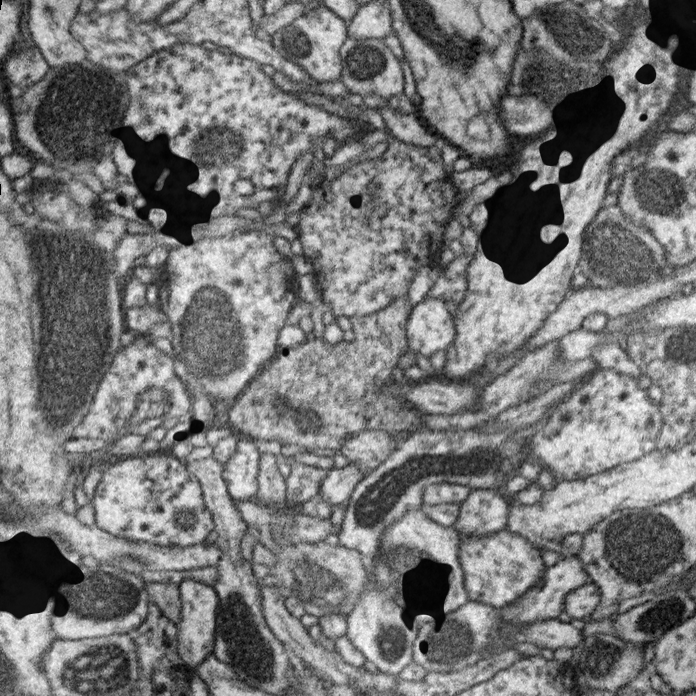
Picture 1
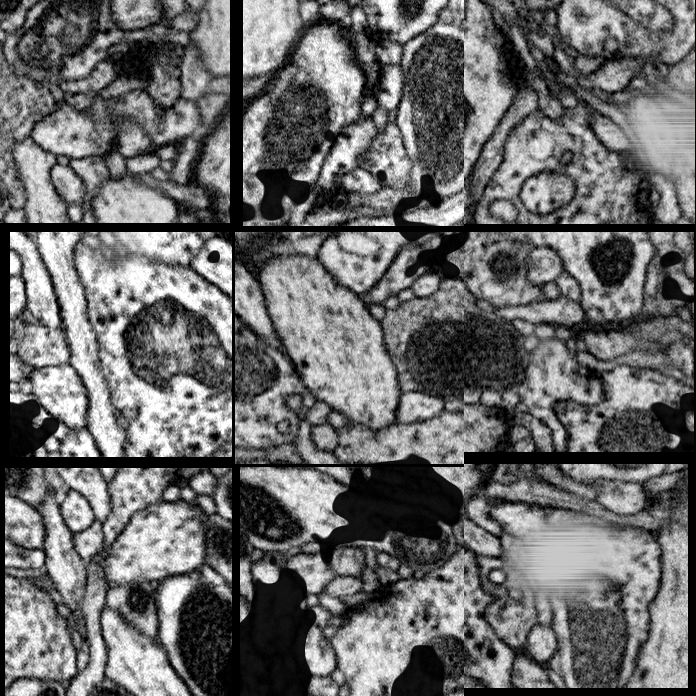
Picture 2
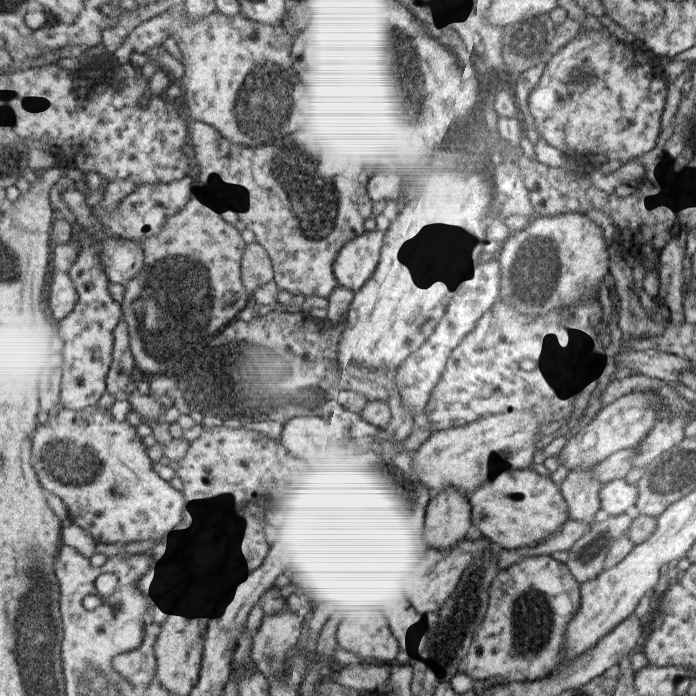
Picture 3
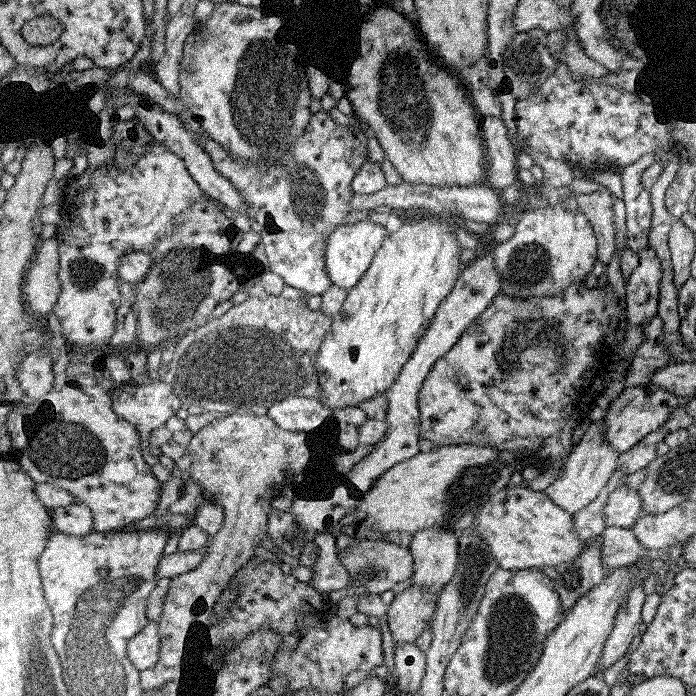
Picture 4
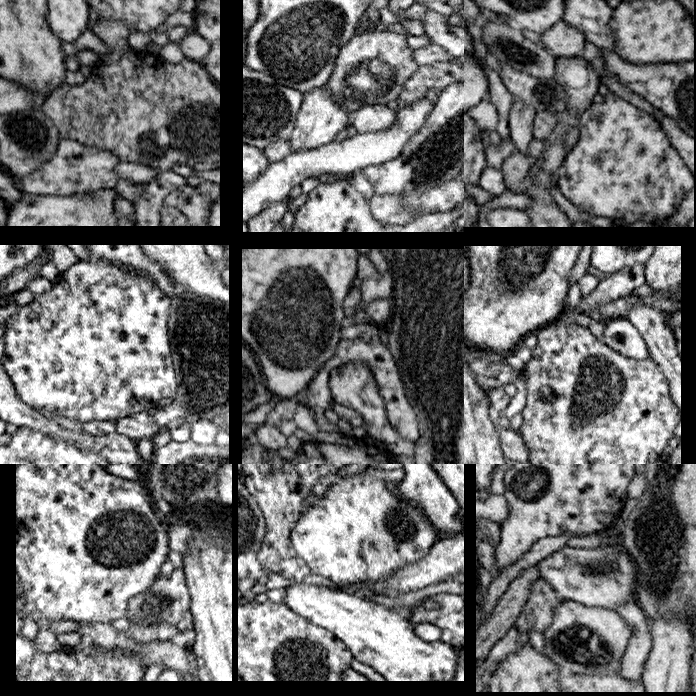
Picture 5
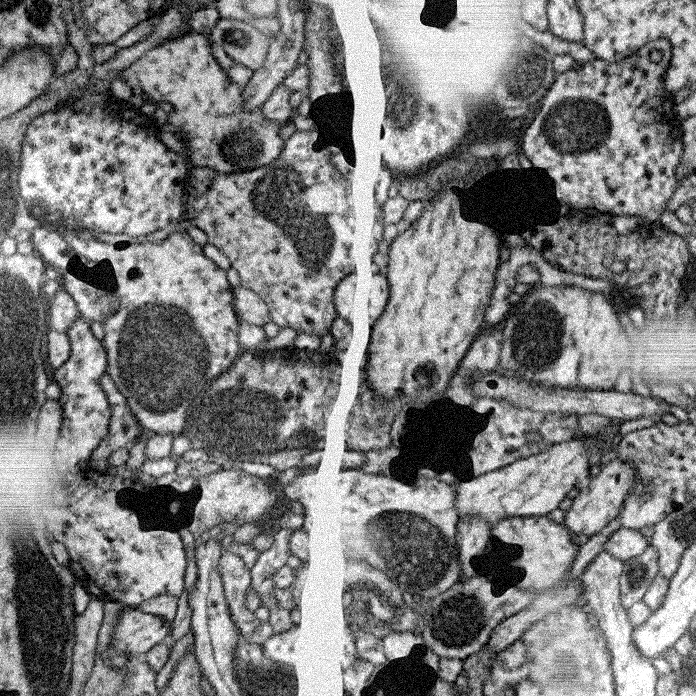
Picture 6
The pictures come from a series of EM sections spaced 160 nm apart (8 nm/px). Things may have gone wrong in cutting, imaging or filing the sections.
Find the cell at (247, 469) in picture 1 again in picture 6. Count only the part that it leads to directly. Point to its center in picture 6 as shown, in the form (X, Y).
(216, 638)

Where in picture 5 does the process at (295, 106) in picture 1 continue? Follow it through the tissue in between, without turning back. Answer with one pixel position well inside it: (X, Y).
(95, 347)

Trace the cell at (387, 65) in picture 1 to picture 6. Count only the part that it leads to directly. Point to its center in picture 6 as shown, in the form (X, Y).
(240, 40)

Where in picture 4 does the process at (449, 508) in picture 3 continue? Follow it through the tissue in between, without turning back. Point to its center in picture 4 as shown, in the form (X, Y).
(435, 552)

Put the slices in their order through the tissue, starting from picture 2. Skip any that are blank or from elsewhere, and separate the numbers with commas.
2, 4, 3, 6, 5, 1

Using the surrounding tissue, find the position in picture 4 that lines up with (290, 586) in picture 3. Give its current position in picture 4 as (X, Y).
(293, 575)

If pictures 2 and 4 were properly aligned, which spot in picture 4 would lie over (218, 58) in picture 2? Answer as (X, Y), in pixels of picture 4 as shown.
(474, 68)

